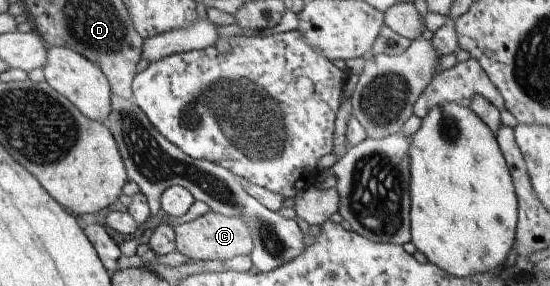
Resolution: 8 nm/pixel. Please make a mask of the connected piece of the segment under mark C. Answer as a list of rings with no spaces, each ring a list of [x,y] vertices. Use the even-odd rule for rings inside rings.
[[[207,210],[203,216],[191,222],[175,226],[176,251],[185,255],[193,262],[217,259],[225,261],[238,255],[250,256],[253,252],[253,234],[247,222],[239,216],[223,216],[217,212]]]

